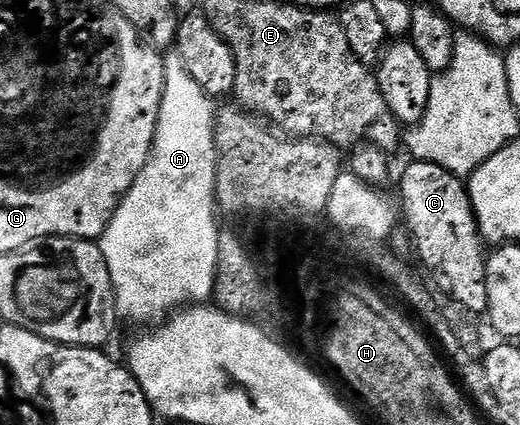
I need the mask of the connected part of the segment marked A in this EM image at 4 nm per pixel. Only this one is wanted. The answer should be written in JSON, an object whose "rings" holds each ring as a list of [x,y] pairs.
{"rings":[[[166,52],[164,59],[165,90],[163,103],[159,107],[153,152],[145,164],[145,171],[129,188],[129,196],[122,199],[120,210],[114,215],[113,221],[107,223],[103,234],[105,262],[107,271],[113,277],[113,293],[119,302],[120,316],[130,317],[145,325],[141,327],[152,326],[153,317],[164,318],[170,311],[180,310],[186,303],[208,302],[213,281],[217,278],[219,228],[217,217],[213,214],[217,196],[218,158],[213,134],[213,124],[217,118],[215,101],[207,96],[199,83],[195,83],[195,79],[191,79],[187,63],[183,63],[177,52]]]}

